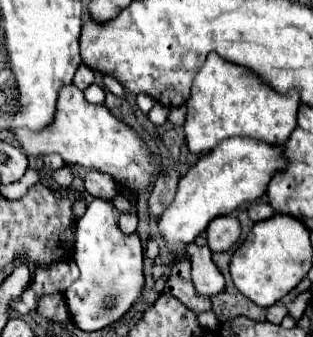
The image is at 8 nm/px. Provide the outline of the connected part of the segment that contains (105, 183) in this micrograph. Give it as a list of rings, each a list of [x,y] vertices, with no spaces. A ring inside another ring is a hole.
[[[88,171],[84,177],[84,187],[92,197],[102,197],[102,199],[114,199],[118,195],[116,183],[112,181],[112,177],[108,177],[106,173],[96,173],[96,171]]]

